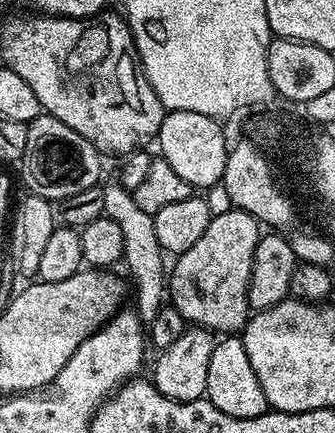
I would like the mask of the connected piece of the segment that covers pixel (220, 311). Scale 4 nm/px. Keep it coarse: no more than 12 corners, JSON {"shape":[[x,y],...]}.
{"shape":[[212,214],[174,260],[170,306],[239,333],[261,224]]}

